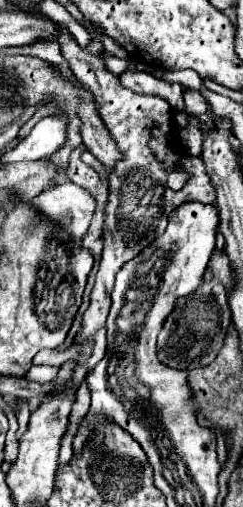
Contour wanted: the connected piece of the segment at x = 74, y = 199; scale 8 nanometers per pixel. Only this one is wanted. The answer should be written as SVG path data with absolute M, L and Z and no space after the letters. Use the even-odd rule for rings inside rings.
M74 183L48 187L32 199L32 205L44 219L68 229L74 239L84 237L94 213L94 199Z

